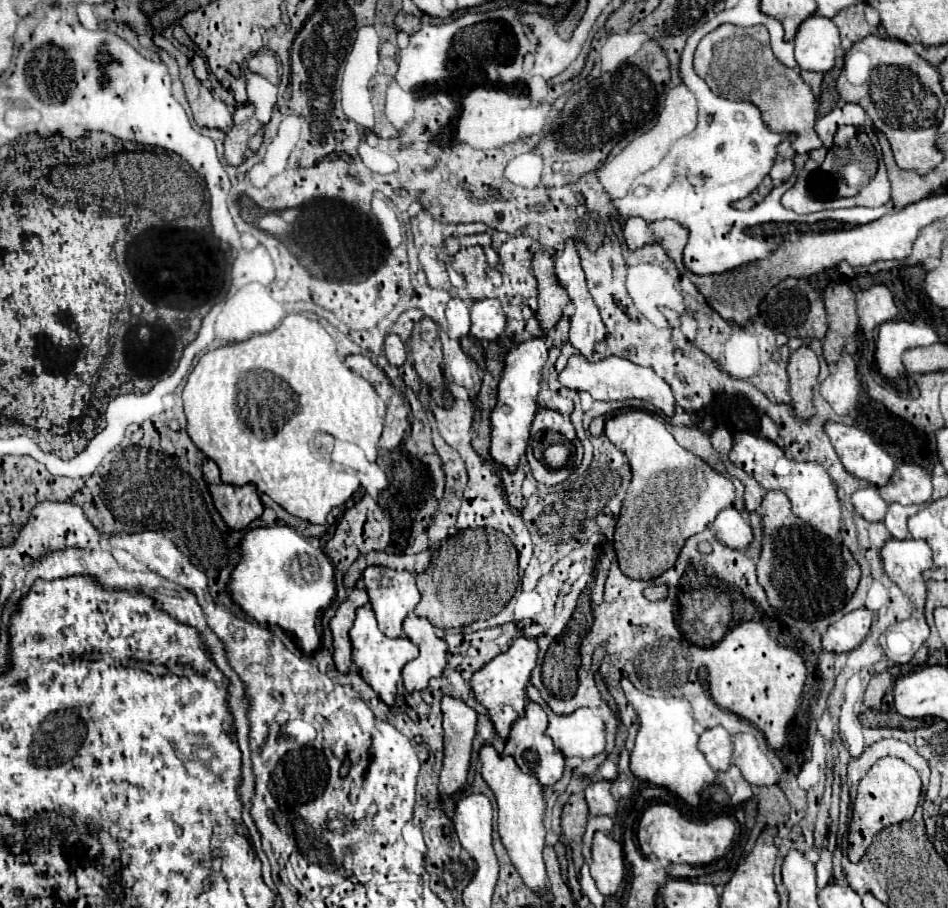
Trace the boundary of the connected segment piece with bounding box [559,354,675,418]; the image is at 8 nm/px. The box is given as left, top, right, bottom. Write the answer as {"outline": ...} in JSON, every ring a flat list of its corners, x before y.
{"outline":[[573,354,569,356,567,366,563,368,563,372,559,374,559,382,571,390,585,390,589,392,595,400,629,400,629,398,639,398,645,402,651,402,653,406,657,406,665,416,673,416,675,414,675,398,671,392,671,386,657,376,651,368,643,368,633,364,627,358,617,358,617,356,609,356,603,358,599,362,589,362,587,358,583,358,581,354]]}

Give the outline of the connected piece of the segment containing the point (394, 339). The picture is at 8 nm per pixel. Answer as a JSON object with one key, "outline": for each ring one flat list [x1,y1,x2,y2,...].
{"outline":[[389,334,385,338,385,356,389,360,389,364,393,366,403,366,407,352,405,352,405,344,397,334]]}

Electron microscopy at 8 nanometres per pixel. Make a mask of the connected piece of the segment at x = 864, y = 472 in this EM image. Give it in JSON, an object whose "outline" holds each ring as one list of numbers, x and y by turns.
{"outline":[[827,422,825,434,829,436,843,468,849,474,875,486,887,484,887,480,893,476,893,458,867,432,855,426]]}

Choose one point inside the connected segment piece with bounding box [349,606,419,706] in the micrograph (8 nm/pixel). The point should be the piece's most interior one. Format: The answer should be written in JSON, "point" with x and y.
{"point":[379,659]}

